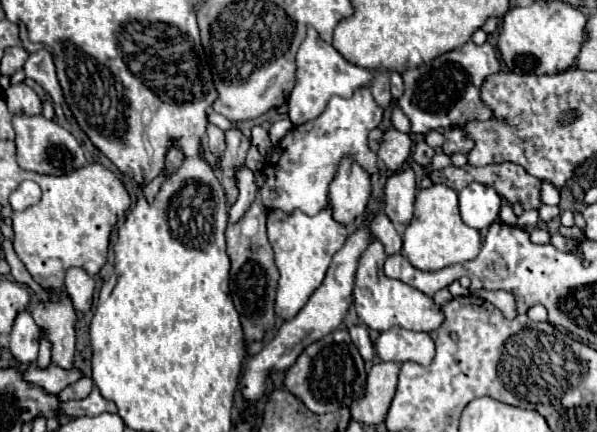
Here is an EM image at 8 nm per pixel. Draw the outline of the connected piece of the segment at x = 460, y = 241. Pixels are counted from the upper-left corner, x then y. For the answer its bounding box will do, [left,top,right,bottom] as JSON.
[403,185,481,271]

